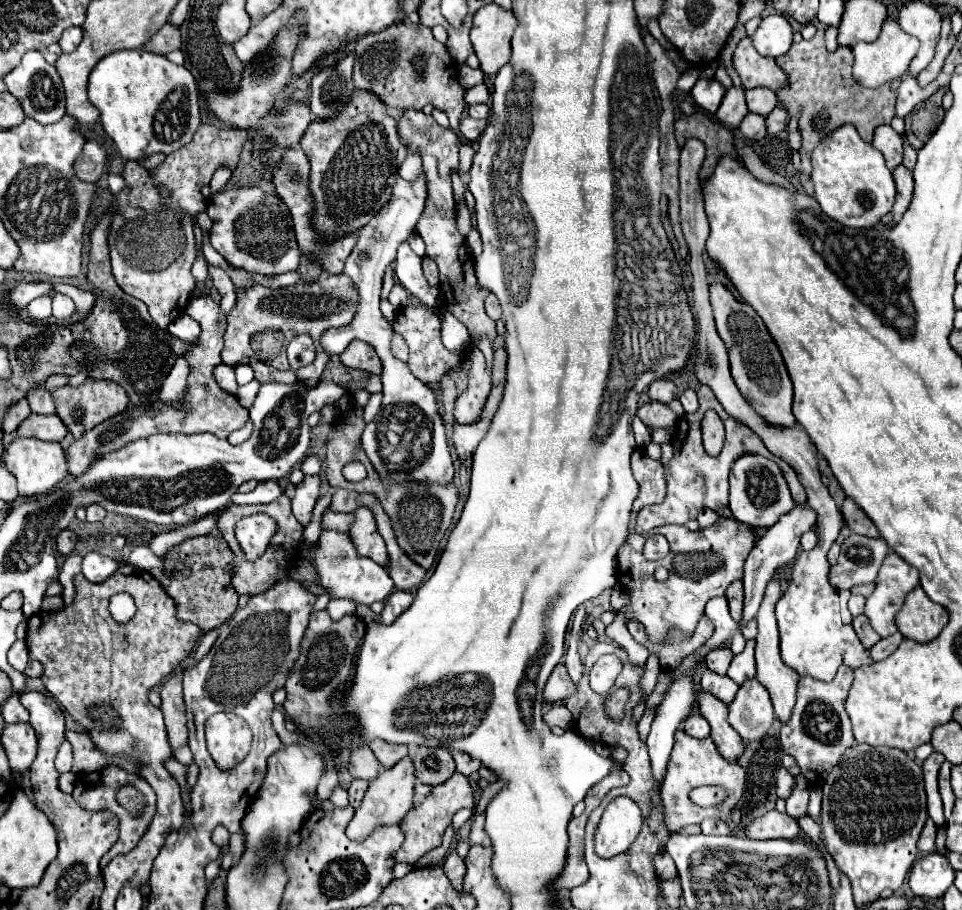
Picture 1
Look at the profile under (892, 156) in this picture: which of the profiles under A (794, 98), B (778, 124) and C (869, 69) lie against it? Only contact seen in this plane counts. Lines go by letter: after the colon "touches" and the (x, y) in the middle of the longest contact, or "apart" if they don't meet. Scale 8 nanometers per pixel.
A: touches (876, 128)
B: apart
C: apart

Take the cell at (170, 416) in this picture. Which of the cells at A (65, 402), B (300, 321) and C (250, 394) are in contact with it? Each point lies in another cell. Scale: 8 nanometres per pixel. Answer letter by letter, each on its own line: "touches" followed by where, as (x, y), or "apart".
A: touches (102, 422)
B: touches (222, 348)
C: touches (240, 402)

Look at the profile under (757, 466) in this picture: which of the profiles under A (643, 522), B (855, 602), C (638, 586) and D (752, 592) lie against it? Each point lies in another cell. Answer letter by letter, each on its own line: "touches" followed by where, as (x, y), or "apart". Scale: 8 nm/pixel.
A: touches (767, 458)
B: apart
C: touches (744, 524)
D: touches (783, 515)

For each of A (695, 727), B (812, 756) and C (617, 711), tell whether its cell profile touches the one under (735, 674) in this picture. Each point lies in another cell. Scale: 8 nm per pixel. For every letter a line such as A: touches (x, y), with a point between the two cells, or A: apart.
A: apart
B: apart
C: apart

